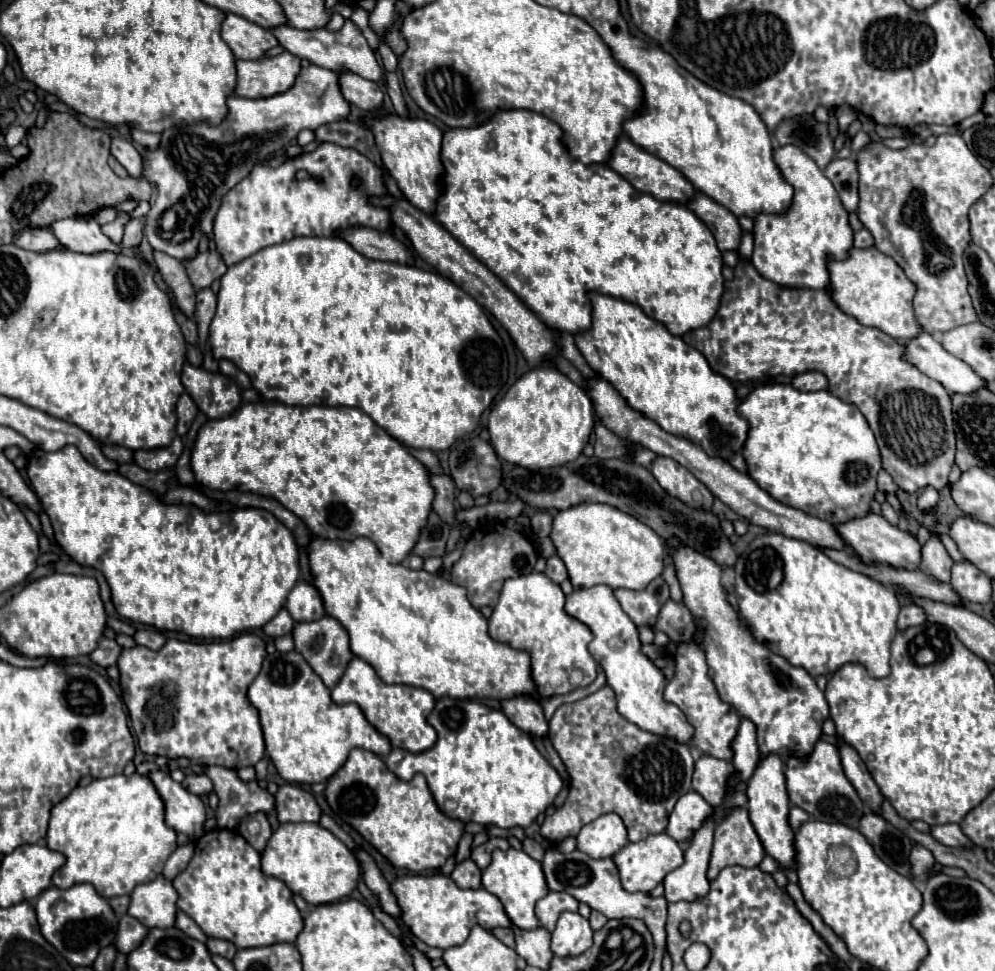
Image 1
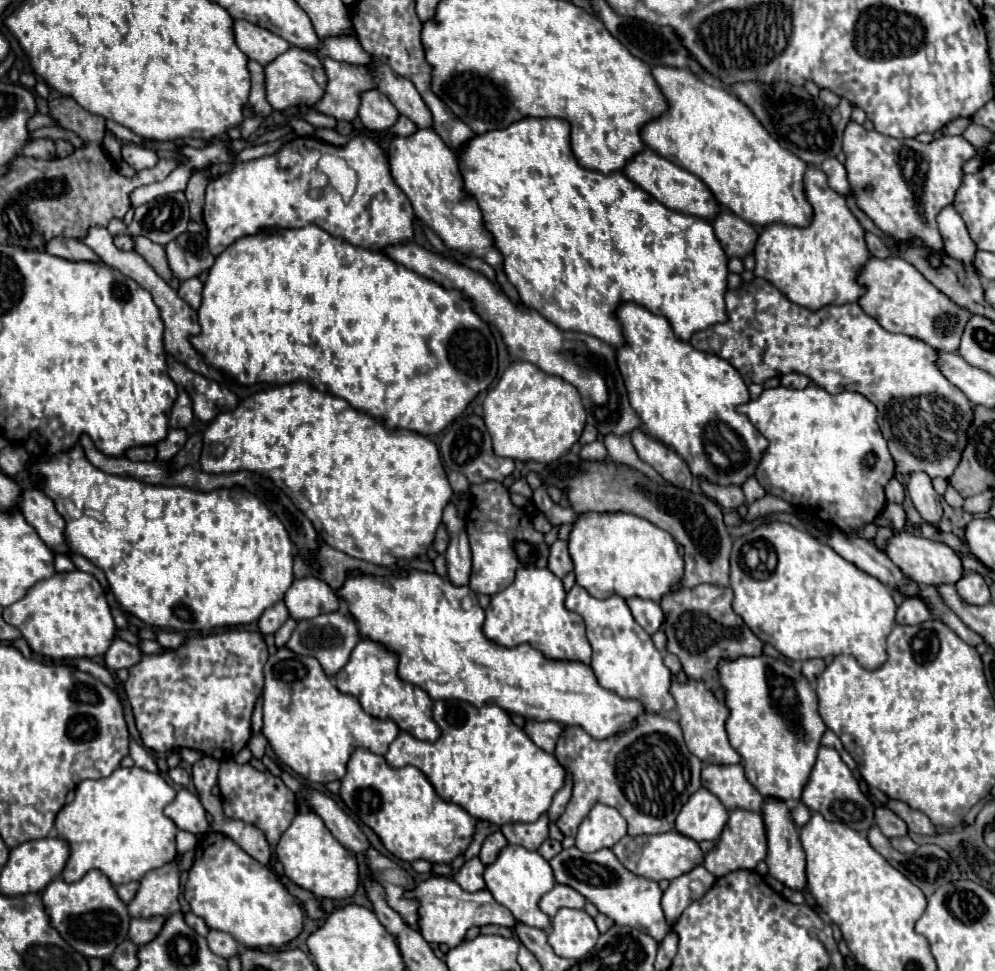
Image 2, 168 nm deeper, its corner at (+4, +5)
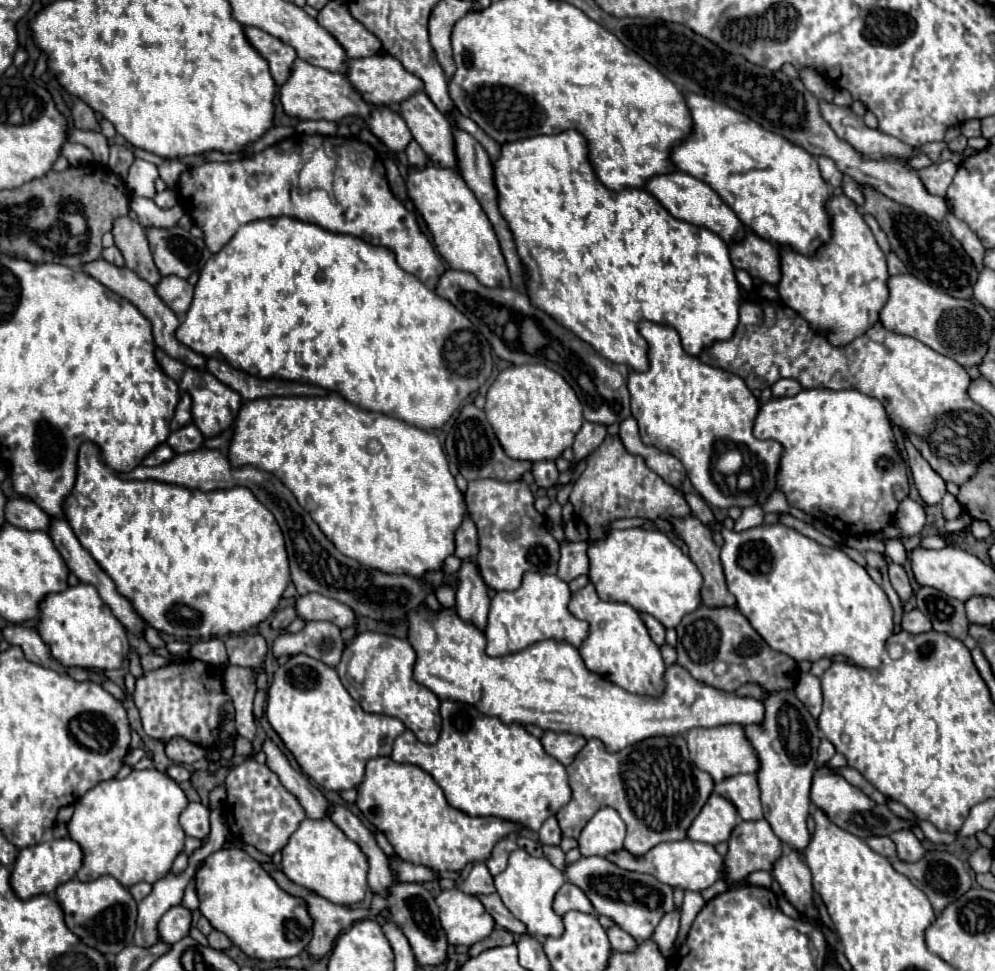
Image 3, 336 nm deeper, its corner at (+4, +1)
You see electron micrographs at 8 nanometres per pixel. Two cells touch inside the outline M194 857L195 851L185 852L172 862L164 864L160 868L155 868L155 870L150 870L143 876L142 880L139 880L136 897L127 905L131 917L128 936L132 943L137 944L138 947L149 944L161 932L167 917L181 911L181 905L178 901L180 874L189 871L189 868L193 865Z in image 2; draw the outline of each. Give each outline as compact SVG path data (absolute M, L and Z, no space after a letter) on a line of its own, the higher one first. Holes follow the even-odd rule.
M188 851L178 856L168 864L160 868L150 870L139 880L139 888L136 891L136 897L127 905L131 919L146 919L160 915L173 915L181 911L179 903L180 894L180 874L188 872L193 865L195 851Z
M160 915L146 919L131 919L129 939L132 940L132 943L137 944L138 947L149 944L161 932L167 917L167 915Z

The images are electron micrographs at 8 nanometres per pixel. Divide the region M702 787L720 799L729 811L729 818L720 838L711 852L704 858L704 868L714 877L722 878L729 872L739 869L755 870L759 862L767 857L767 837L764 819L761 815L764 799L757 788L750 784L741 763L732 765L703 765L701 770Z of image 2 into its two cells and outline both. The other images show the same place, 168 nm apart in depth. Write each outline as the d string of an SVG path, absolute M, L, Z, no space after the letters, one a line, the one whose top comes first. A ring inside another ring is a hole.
M741 763L732 765L703 765L702 787L720 799L728 811L749 810L762 813L764 799L750 784Z
M737 809L729 811L726 827L724 827L714 849L705 854L703 866L718 879L739 869L755 870L758 863L765 861L766 857L766 828L761 813Z

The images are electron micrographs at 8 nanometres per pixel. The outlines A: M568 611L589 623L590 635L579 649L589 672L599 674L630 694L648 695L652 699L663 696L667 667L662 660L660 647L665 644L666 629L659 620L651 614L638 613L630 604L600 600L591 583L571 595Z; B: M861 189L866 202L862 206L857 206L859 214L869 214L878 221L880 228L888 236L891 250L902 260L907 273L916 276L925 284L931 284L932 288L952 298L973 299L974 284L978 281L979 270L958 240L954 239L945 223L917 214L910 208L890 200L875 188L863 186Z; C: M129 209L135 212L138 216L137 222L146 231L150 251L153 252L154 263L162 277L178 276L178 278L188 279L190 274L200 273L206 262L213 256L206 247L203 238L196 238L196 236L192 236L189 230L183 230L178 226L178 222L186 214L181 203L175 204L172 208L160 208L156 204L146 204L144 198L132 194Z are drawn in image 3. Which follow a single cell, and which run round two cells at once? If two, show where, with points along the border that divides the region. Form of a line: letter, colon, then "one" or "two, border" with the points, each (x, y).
A: two, border (639, 613), (639, 618), (645, 625), (649, 637), (659, 647)
B: one
C: two, border (178, 227), (150, 227), (146, 231)

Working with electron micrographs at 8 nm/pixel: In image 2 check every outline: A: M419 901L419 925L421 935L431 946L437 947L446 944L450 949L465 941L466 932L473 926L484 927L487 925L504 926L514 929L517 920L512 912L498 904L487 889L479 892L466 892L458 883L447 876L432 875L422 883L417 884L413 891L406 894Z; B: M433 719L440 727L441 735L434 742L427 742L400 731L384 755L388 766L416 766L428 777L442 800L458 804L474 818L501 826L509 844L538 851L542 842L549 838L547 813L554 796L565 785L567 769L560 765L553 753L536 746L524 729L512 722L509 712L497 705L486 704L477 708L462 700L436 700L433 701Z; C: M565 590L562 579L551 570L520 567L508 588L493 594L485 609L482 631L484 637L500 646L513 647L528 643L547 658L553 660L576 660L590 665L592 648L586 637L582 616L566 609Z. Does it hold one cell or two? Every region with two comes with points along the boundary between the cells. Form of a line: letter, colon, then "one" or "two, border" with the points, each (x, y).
A: one
B: two, border (546, 815), (542, 814), (530, 822), (505, 823), (501, 827)
C: one

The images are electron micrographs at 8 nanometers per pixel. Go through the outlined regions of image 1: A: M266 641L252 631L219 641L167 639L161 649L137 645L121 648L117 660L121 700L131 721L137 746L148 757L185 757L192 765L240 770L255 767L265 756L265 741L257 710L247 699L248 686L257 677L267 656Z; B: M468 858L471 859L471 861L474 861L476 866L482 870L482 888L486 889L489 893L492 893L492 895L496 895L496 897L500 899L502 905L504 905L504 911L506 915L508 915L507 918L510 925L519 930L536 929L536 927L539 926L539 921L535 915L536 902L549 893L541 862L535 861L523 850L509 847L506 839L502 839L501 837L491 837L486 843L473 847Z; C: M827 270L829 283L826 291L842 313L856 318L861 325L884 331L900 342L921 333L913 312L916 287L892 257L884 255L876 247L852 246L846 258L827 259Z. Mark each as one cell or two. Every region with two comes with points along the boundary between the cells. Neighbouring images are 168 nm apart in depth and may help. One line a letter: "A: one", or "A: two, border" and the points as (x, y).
A: one
B: two, border (509, 847), (506, 849), (497, 847), (491, 853), (489, 863), (482, 870)
C: one

